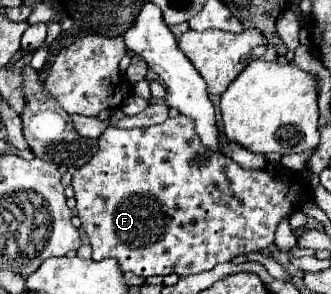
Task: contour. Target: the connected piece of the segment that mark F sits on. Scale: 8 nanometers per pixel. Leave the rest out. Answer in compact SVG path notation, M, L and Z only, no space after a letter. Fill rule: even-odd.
M177 114L175 118L167 118L165 122L149 126L149 128L131 128L131 130L107 128L99 138L99 152L91 158L89 164L85 164L83 168L79 168L73 174L73 188L75 188L77 212L79 212L81 224L83 224L89 240L91 240L91 246L93 246L93 260L117 258L125 272L133 272L133 274L145 276L145 278L147 276L167 276L167 274L191 276L191 274L207 272L219 262L231 262L235 256L265 250L267 246L273 244L273 236L275 236L275 230L277 230L279 222L289 218L301 206L303 200L313 200L311 198L311 186L309 186L307 180L303 182L301 172L289 172L289 182L285 182L283 176L281 176L281 170L277 170L275 176L271 176L265 168L245 170L237 162L233 162L229 156L225 156L223 152L207 150L199 142L199 136L195 134L191 118L187 118L185 114Z

